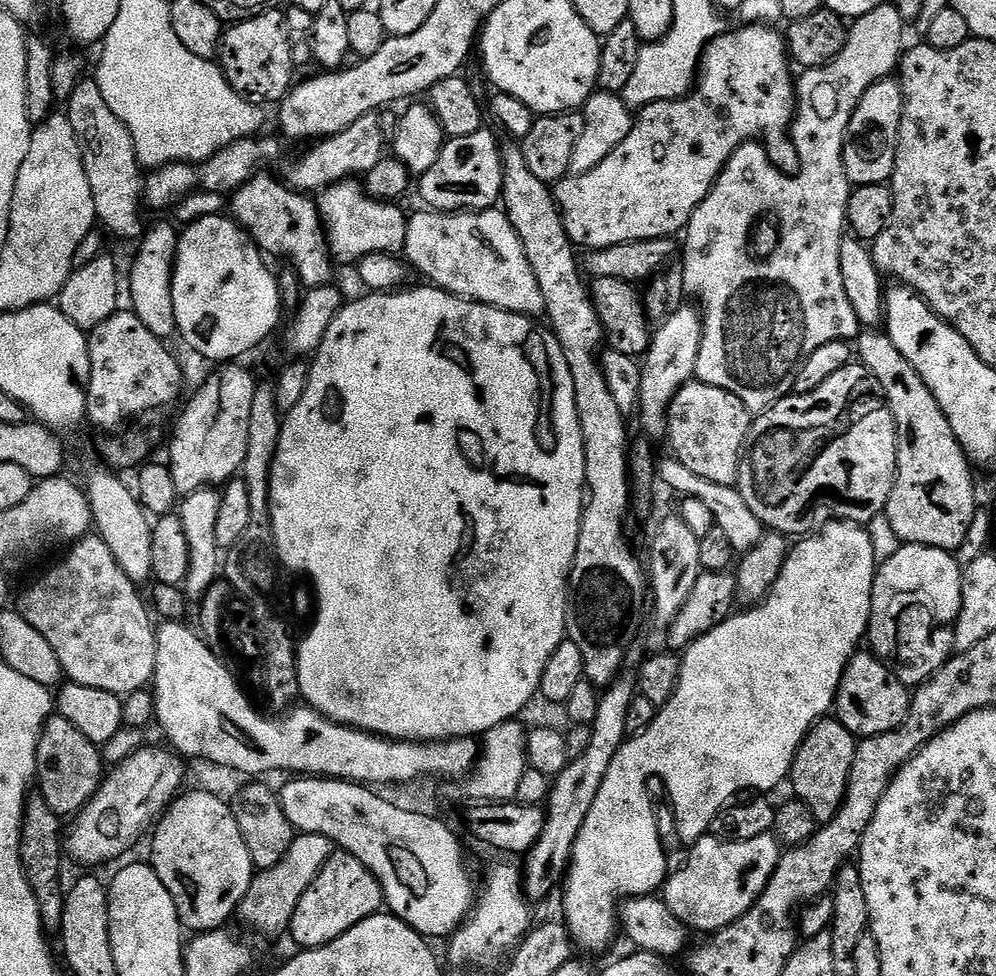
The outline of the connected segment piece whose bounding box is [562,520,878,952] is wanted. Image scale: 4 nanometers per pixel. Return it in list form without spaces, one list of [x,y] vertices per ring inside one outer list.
[[[834,520],[831,524],[825,524],[815,534],[803,537],[797,544],[800,545],[797,548],[795,545],[789,551],[782,566],[782,574],[778,574],[778,582],[774,582],[768,597],[747,610],[737,611],[721,622],[717,628],[688,645],[680,662],[680,677],[675,690],[672,691],[672,696],[664,703],[663,708],[657,711],[651,726],[642,734],[625,739],[618,754],[614,754],[614,762],[610,762],[610,770],[606,770],[604,775],[602,790],[598,790],[598,798],[594,798],[594,806],[590,806],[590,814],[586,814],[586,822],[582,822],[582,830],[572,851],[572,862],[566,873],[566,883],[562,888],[565,902],[564,924],[577,949],[585,948],[588,952],[606,951],[616,934],[618,936],[618,905],[628,897],[653,895],[670,875],[668,856],[664,853],[663,842],[660,841],[660,820],[656,817],[655,806],[652,805],[652,792],[656,796],[662,795],[663,792],[668,795],[668,800],[672,803],[672,816],[676,819],[676,836],[685,846],[691,846],[709,835],[716,815],[729,802],[735,801],[739,797],[736,796],[739,792],[748,792],[753,788],[756,791],[753,793],[766,794],[778,783],[789,779],[796,751],[800,748],[804,735],[812,729],[812,725],[817,720],[825,719],[833,711],[842,674],[868,634],[872,587],[875,584],[878,561],[874,558],[874,546],[870,546],[867,527],[849,524],[847,520]]]

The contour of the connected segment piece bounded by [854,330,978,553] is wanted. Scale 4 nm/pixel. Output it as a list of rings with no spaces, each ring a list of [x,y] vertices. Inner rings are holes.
[[[864,330],[854,341],[859,363],[863,364],[874,378],[878,378],[880,388],[888,400],[892,417],[896,423],[896,481],[888,499],[886,514],[890,518],[890,526],[894,526],[894,534],[904,544],[921,544],[926,547],[941,548],[943,551],[955,553],[966,540],[966,530],[970,530],[970,522],[974,522],[978,511],[976,505],[976,484],[972,481],[973,465],[964,455],[964,447],[954,438],[954,430],[950,430],[950,422],[946,422],[946,414],[942,414],[942,406],[930,394],[926,382],[898,354],[898,346],[890,342],[890,338],[880,330]]]

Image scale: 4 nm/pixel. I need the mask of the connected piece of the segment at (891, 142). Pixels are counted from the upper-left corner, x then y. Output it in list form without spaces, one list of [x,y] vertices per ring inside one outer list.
[[[899,79],[879,80],[862,94],[862,102],[858,102],[858,110],[854,110],[850,118],[844,139],[844,169],[849,185],[888,184],[891,181],[903,109],[904,95]]]

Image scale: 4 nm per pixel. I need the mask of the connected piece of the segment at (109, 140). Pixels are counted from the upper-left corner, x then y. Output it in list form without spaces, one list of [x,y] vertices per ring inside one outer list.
[[[94,78],[78,82],[74,94],[70,94],[66,102],[66,115],[78,138],[86,182],[90,182],[90,194],[94,194],[97,221],[105,224],[120,240],[139,241],[146,231],[144,216],[140,213],[144,204],[145,177],[136,157],[130,130],[126,130],[118,114],[106,106],[106,98],[102,98],[102,90],[98,90],[98,82]]]

